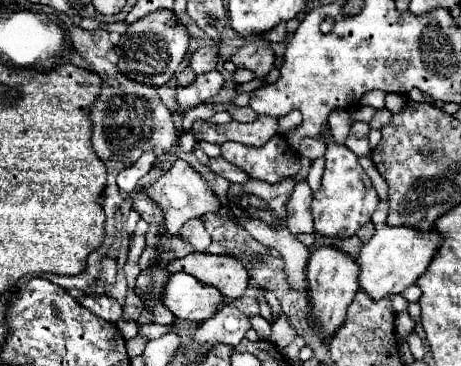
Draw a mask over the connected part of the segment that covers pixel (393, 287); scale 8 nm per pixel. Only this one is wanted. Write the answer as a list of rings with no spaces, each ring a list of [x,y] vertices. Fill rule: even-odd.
[[[380,201],[380,207],[376,209],[372,217],[376,233],[368,243],[364,243],[360,255],[358,255],[358,265],[360,265],[360,287],[370,293],[374,299],[388,297],[390,293],[402,293],[408,285],[416,283],[418,277],[428,269],[432,257],[440,249],[444,235],[434,231],[434,229],[418,229],[410,225],[398,225],[390,227],[384,217],[384,203]]]

